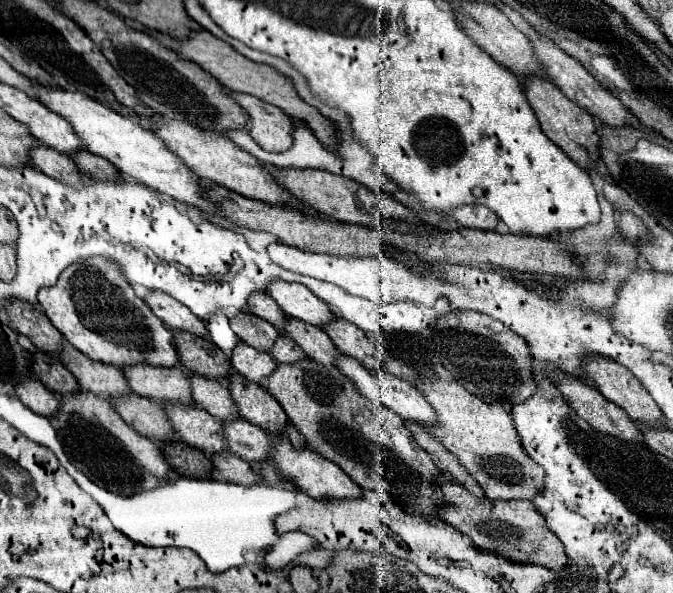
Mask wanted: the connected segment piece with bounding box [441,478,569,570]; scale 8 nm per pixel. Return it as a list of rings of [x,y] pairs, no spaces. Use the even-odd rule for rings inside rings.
[[[445,480],[445,496],[449,496],[449,508],[441,508],[441,518],[455,526],[461,534],[469,536],[475,546],[481,550],[493,552],[505,560],[517,564],[539,564],[551,570],[561,570],[567,566],[569,558],[565,554],[563,544],[557,536],[545,526],[545,518],[539,514],[537,506],[527,500],[499,500],[497,504],[489,504],[487,500],[481,502],[471,496],[463,486]]]

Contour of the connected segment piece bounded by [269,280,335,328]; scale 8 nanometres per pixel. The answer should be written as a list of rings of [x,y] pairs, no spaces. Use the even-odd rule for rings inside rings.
[[[277,280],[269,286],[269,294],[273,296],[273,300],[277,300],[277,304],[287,316],[299,318],[305,324],[325,328],[335,318],[329,306],[323,300],[319,300],[303,284],[291,284],[291,282]]]

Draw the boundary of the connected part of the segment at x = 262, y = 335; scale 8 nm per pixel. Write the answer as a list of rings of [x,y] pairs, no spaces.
[[[237,314],[231,320],[231,328],[245,344],[249,344],[261,352],[269,352],[273,348],[275,340],[279,338],[277,328],[273,328],[269,322],[257,318],[253,314]]]

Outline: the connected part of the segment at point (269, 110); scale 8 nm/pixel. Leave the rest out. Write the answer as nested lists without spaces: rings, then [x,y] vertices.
[[[229,92],[251,116],[249,134],[267,152],[285,152],[293,144],[293,120],[277,106],[249,94]]]

